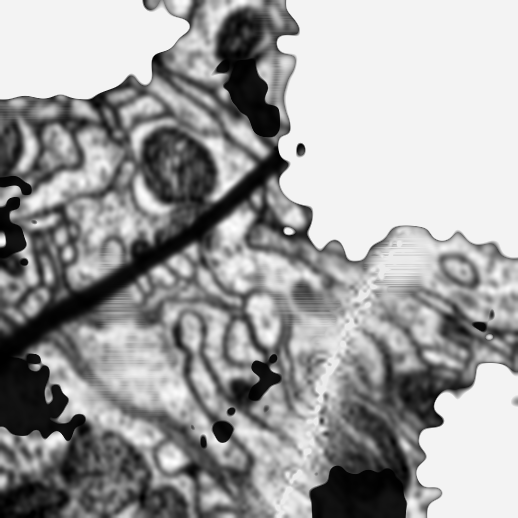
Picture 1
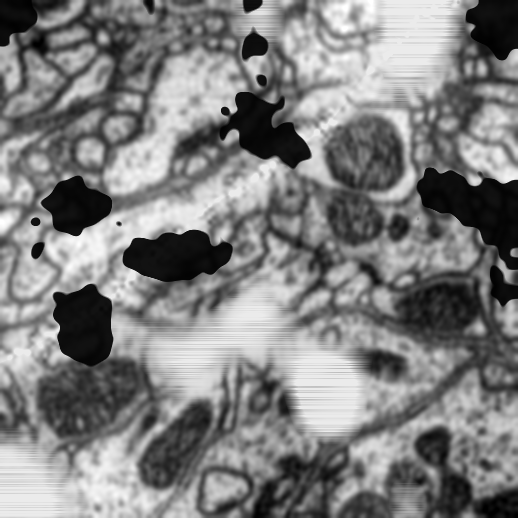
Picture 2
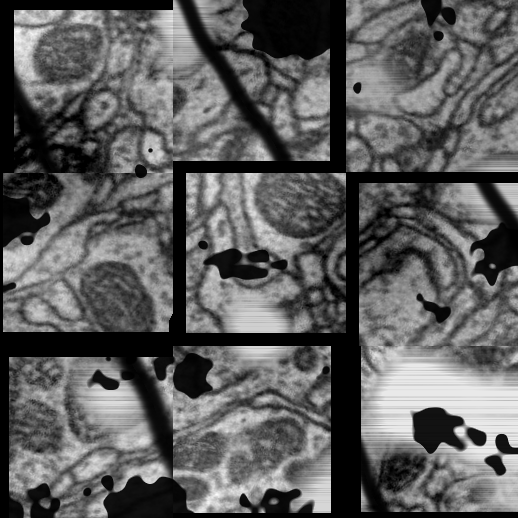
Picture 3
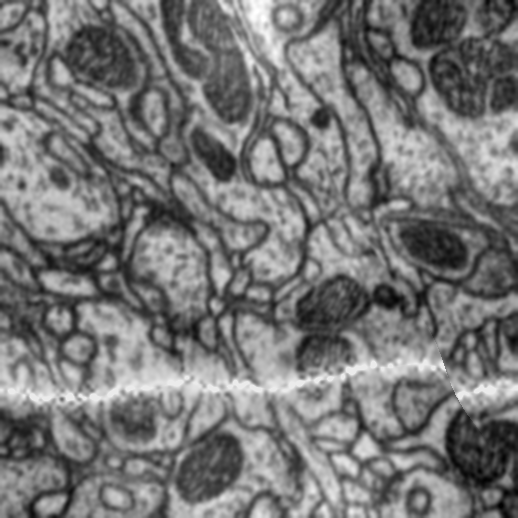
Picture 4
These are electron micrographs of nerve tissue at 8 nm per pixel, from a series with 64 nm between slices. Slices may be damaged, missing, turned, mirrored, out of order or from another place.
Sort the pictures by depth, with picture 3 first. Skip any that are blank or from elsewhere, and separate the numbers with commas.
3, 4, 1, 2

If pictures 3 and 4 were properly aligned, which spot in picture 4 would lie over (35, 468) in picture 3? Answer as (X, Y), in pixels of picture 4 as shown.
(400, 19)

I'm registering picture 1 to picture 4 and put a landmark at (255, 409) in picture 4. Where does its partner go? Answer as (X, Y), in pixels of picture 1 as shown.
(213, 106)

